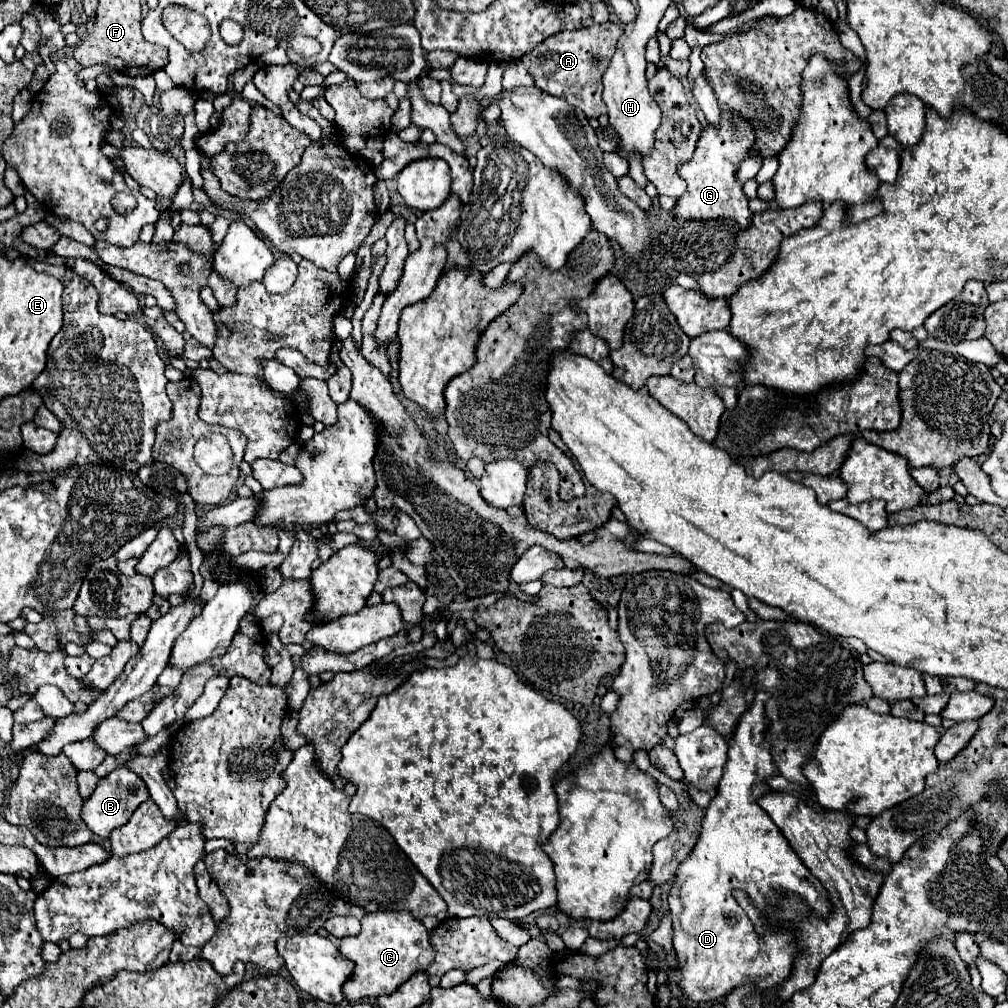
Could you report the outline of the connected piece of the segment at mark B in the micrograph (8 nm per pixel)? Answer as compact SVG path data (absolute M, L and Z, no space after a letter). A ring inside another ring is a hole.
M122 765L122 767L116 767L104 779L98 781L98 787L94 789L94 793L90 795L90 799L82 807L82 819L84 819L84 823L88 825L88 829L94 835L98 835L100 839L108 839L110 833L116 827L122 827L124 823L128 823L128 819L132 817L134 809L140 803L144 803L148 797L150 795L148 795L148 789L146 789L144 781L136 773L132 773L126 765Z

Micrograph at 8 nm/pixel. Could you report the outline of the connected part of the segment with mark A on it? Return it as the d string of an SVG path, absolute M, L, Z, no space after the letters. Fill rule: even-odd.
M612 21L586 29L562 31L542 41L542 45L534 47L530 53L522 55L520 61L526 65L538 89L570 101L570 105L582 109L588 119L600 117L606 113L606 105L602 101L602 73L606 71L606 65L614 55L620 35L622 27ZM592 59L598 59L598 65L594 65Z

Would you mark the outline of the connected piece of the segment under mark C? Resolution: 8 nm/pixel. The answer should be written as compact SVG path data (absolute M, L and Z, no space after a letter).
M374 911L362 919L362 931L356 937L340 941L340 953L354 961L354 973L344 985L344 999L356 1003L368 997L394 993L416 971L426 971L434 959L426 927L404 911Z

